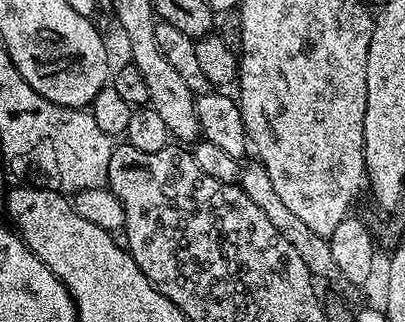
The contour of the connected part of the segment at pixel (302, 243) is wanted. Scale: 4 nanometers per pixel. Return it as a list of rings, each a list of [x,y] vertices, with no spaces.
[[[255,158],[249,159],[241,167],[239,186],[246,194],[246,198],[250,198],[250,202],[254,202],[254,206],[258,206],[262,210],[262,214],[266,214],[266,218],[270,218],[274,230],[278,230],[278,234],[282,234],[282,238],[286,238],[286,242],[290,242],[290,246],[294,246],[294,250],[298,250],[302,262],[306,262],[306,266],[317,281],[329,280],[337,288],[333,289],[340,294],[344,294],[346,290],[349,291],[348,280],[340,272],[337,253],[332,253],[332,248],[328,245],[329,237],[314,234],[314,230],[310,230],[310,226],[306,226],[306,222],[302,222],[302,218],[298,218],[282,203],[282,198],[278,198],[278,193],[274,191],[274,186],[270,182],[270,174],[266,174],[266,166],[262,166],[260,161]]]

